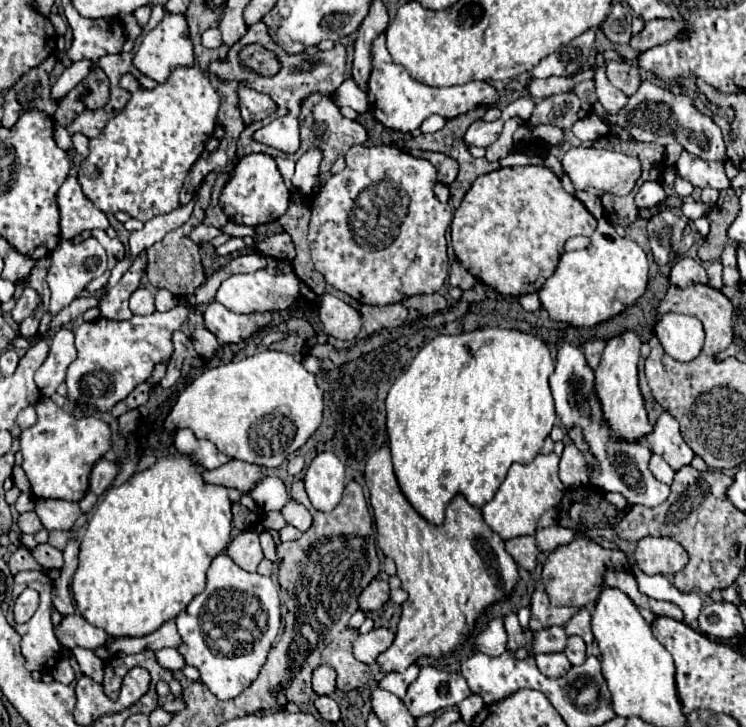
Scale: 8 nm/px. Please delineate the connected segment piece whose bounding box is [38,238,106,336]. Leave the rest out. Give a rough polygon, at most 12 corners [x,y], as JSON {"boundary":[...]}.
{"boundary":[[96,238],[62,240],[46,274],[52,320],[106,270]]}

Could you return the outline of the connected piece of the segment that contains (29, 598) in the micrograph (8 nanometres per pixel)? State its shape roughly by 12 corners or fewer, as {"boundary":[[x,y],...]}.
{"boundary":[[26,590],[16,598],[14,620],[30,620],[38,606],[36,590]]}

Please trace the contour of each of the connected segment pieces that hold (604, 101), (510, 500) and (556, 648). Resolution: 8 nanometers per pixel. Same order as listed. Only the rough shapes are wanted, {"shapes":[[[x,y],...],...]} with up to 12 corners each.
{"shapes":[[[596,56],[594,76],[598,102],[608,114],[618,114],[626,98],[608,82],[604,58]],[[558,456],[512,464],[484,522],[502,538],[534,536],[562,500]],[[560,626],[536,632],[534,654],[564,652],[568,642]]]}

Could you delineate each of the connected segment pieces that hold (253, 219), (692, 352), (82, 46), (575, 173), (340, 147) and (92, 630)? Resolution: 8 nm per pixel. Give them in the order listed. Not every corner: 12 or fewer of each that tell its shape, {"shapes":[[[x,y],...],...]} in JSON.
{"shapes":[[[272,156],[238,160],[220,192],[228,220],[278,220],[290,190]],[[664,314],[654,328],[662,348],[680,362],[704,344],[698,320]],[[66,4],[70,60],[122,50],[116,18],[84,18]],[[570,148],[562,168],[576,191],[626,196],[640,178],[638,158]],[[330,96],[302,102],[297,161],[311,145],[322,150],[322,170],[368,140],[366,128],[340,114]],[[80,614],[62,616],[54,634],[60,646],[96,650],[108,644],[102,628]]]}

